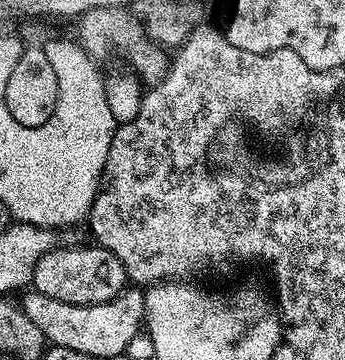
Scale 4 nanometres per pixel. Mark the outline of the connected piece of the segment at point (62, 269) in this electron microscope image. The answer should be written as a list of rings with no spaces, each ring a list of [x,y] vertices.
[[[55,246],[44,253],[40,262],[36,262],[32,281],[33,291],[48,294],[48,298],[56,298],[56,302],[68,302],[76,306],[96,306],[125,292],[128,287],[128,277],[120,258],[116,258],[116,254],[103,248],[89,247]]]

